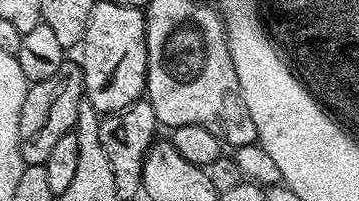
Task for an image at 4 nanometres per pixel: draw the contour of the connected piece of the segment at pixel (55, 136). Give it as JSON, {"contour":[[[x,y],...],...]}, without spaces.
{"contour":[[[67,60],[47,80],[39,80],[30,85],[23,100],[23,112],[19,112],[19,152],[23,156],[26,166],[44,166],[51,147],[63,136],[74,133],[79,116],[79,108],[85,98],[85,77],[80,65],[76,61]]]}

